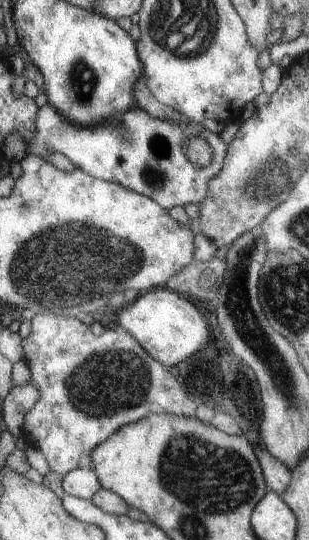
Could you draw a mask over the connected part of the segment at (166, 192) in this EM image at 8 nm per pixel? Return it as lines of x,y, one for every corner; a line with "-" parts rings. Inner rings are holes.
48,103
41,107
37,124
37,137
27,153
42,157
48,150
63,153
88,175
130,188
167,210
176,205
200,204
208,193
209,179
222,171
228,155
228,145
220,134
204,128
201,123
186,116
180,116
178,121
160,119
136,106
120,112
119,117
114,114
107,120
84,127
-
119,123
129,133
128,138
117,133
-
192,136
204,138
213,147
213,159
208,167
197,168
184,155
183,143

